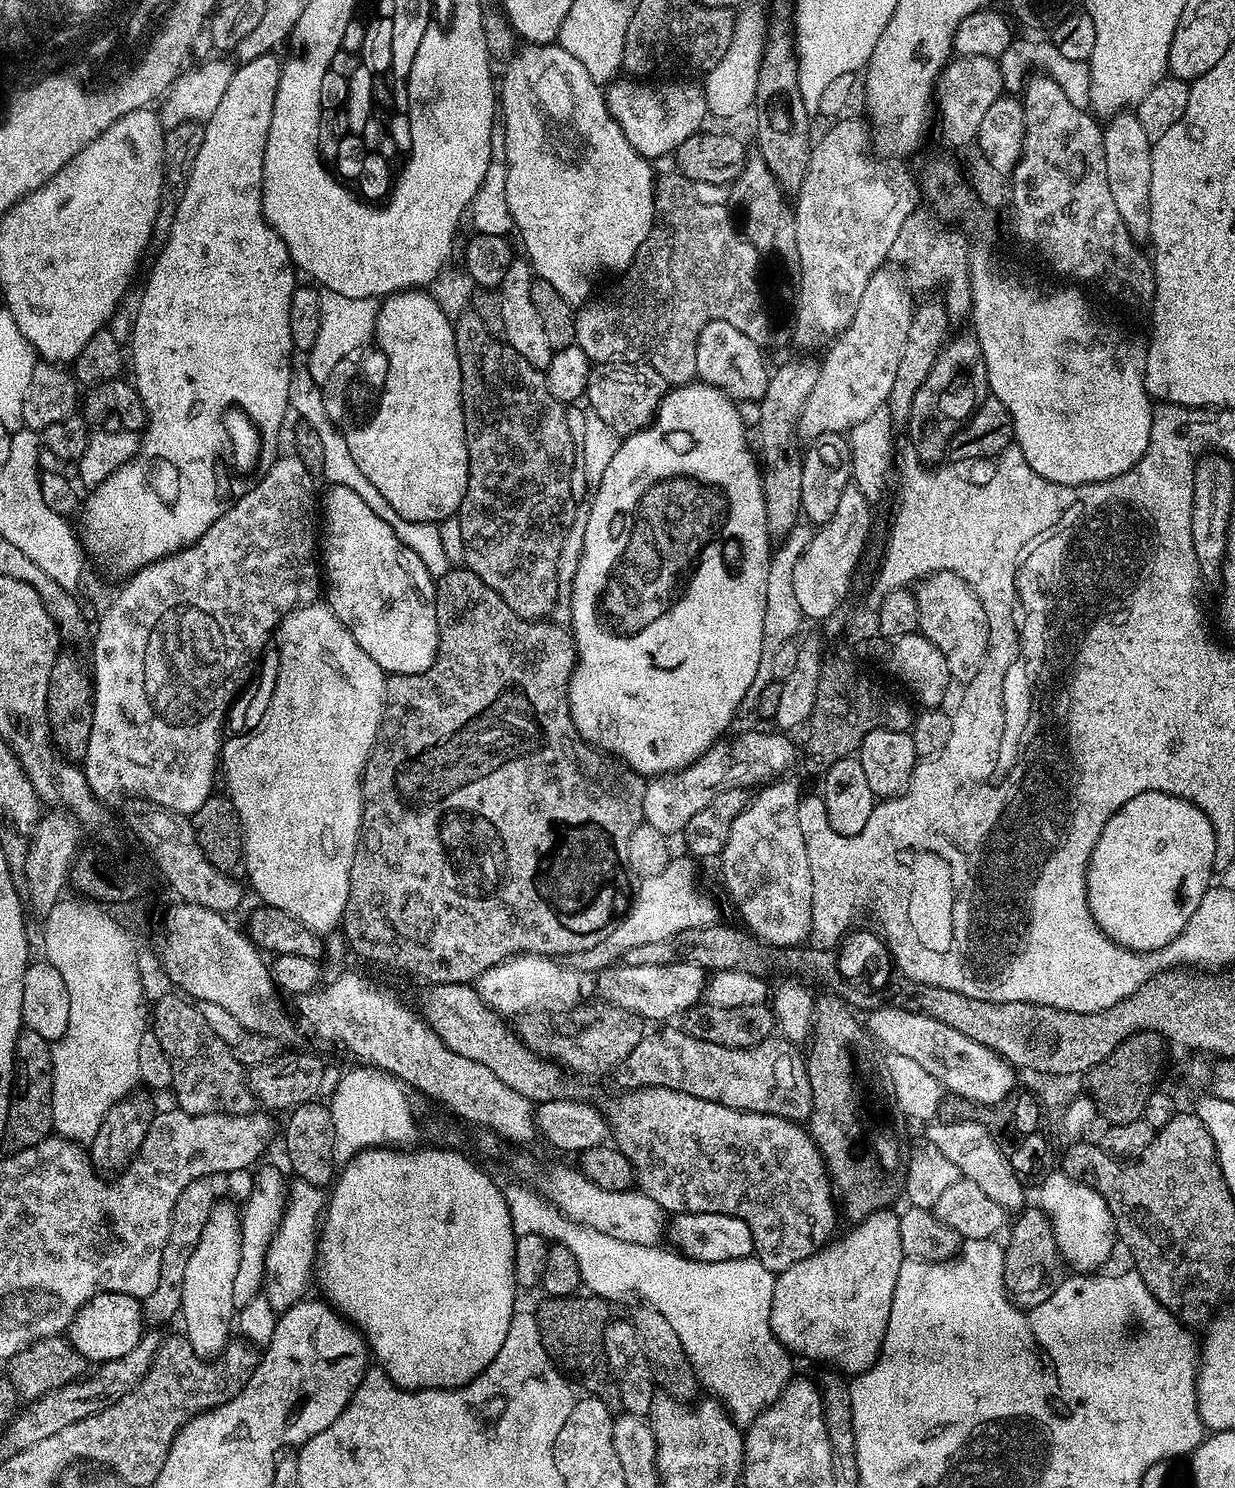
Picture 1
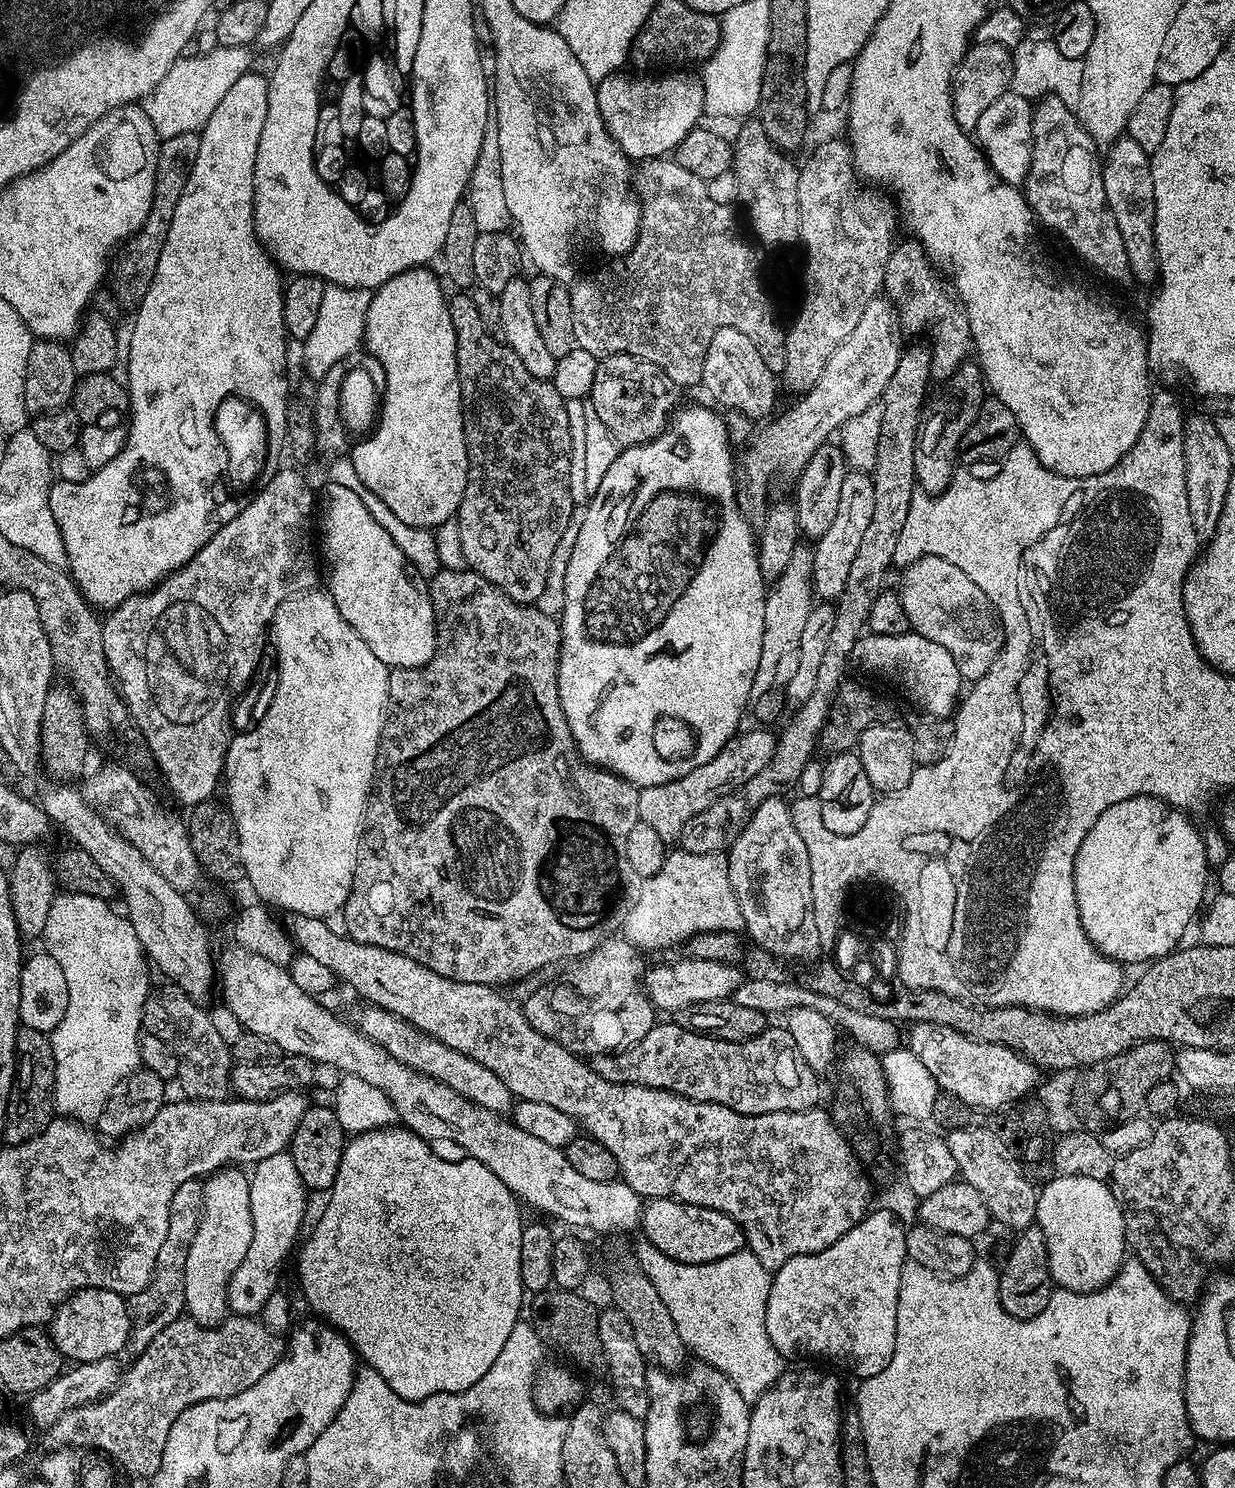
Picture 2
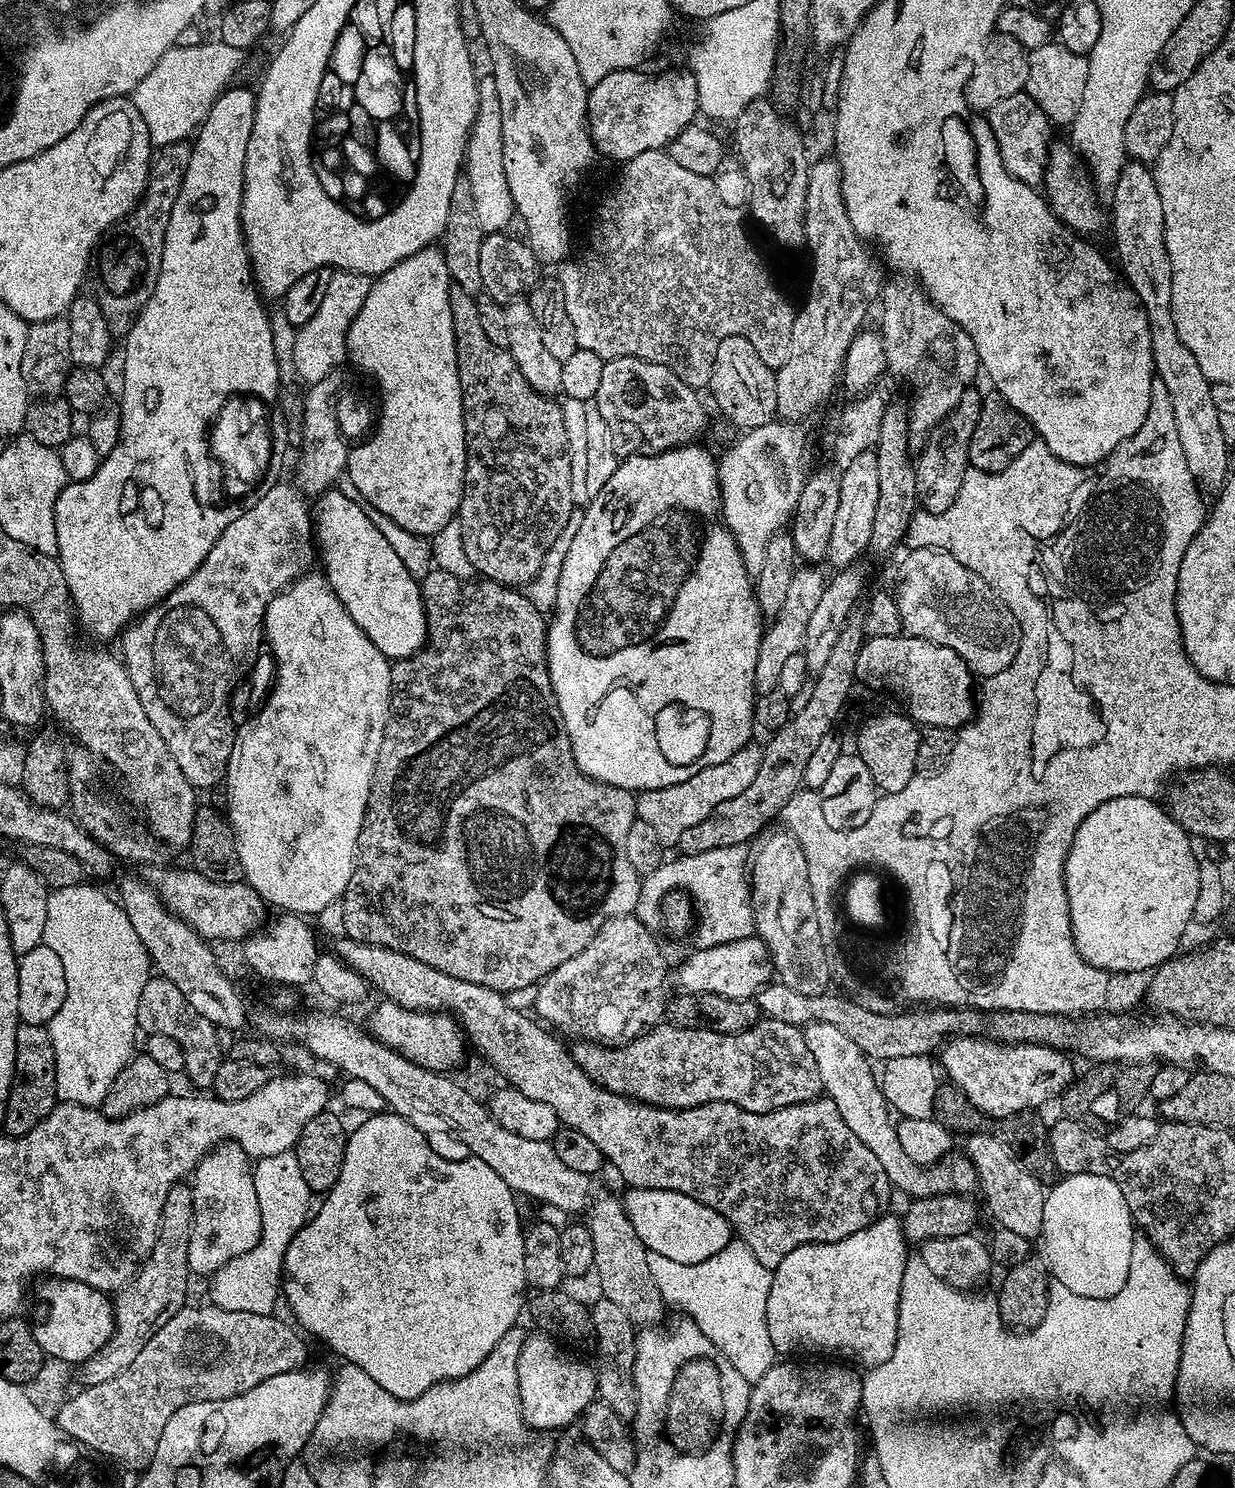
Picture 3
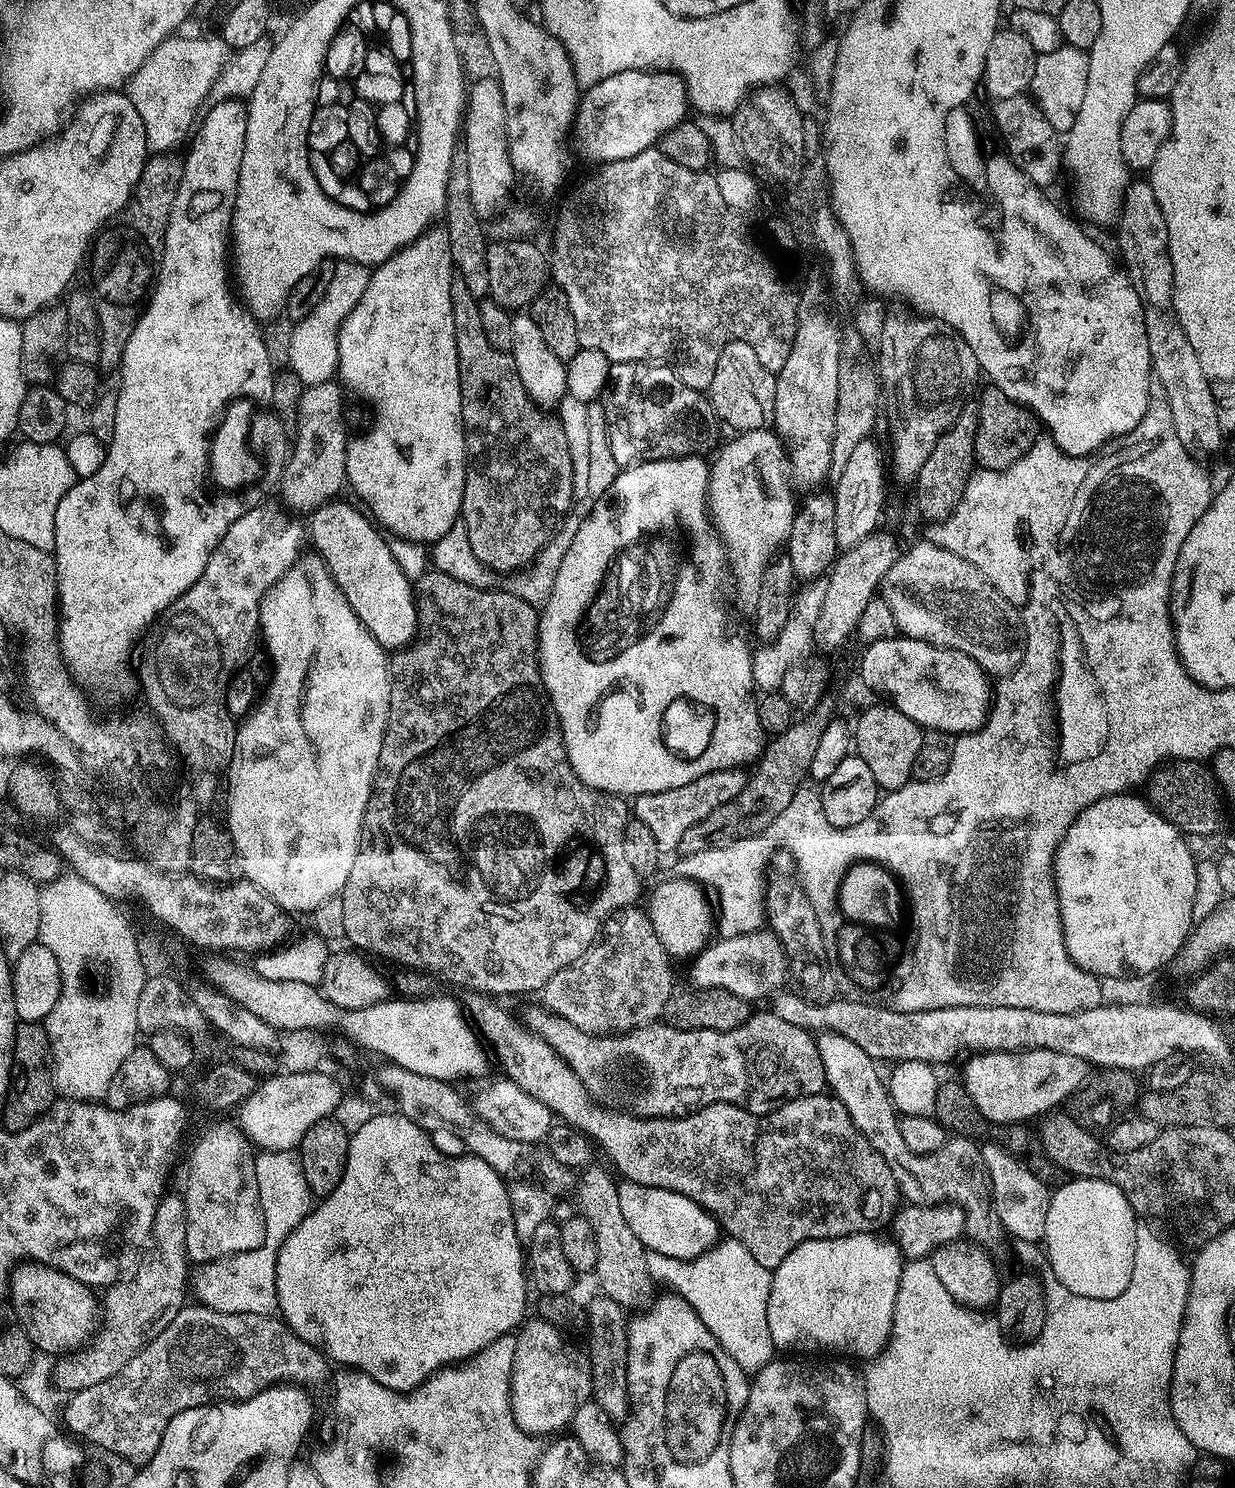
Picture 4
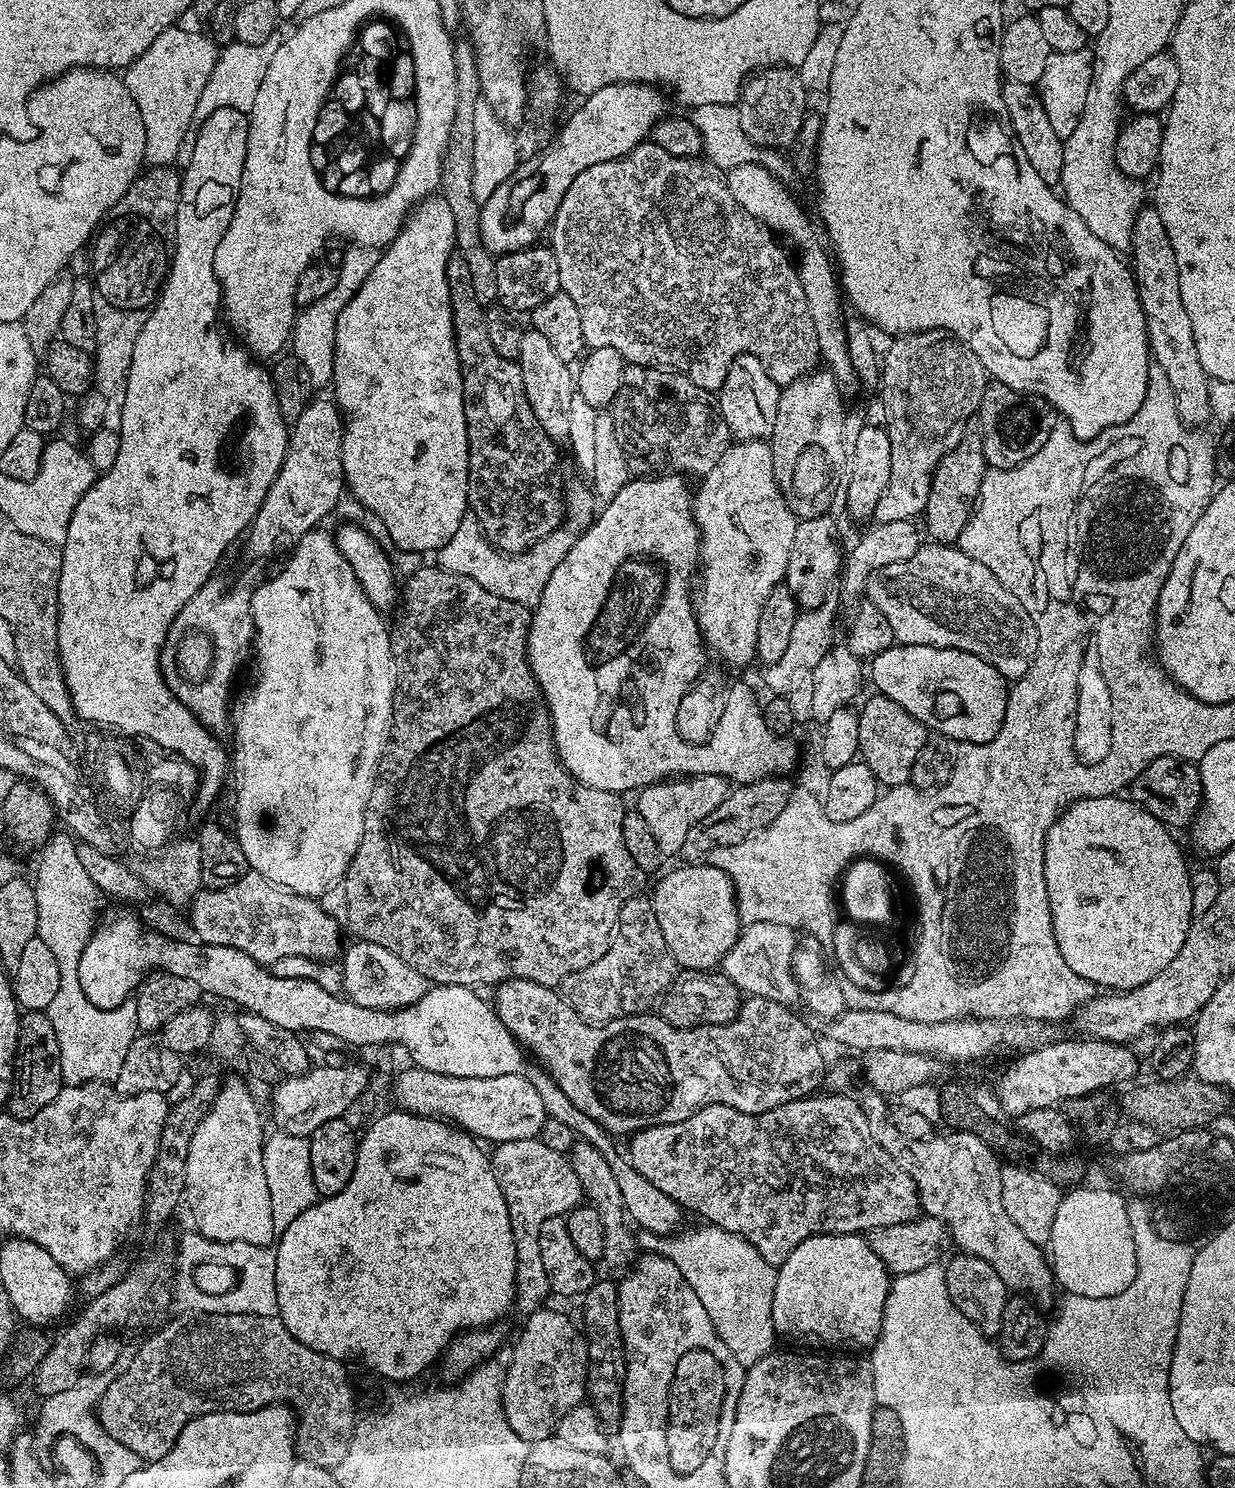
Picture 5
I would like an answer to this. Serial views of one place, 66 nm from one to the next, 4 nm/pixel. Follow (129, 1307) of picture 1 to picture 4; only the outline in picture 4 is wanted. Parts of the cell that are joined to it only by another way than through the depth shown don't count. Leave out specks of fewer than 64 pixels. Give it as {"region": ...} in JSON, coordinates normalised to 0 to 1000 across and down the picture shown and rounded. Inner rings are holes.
{"region":[[[17,848],[10,853],[6,859],[6,870],[10,871],[9,881],[26,900],[27,907],[33,909],[54,910],[72,900],[79,890],[79,871],[74,868],[77,868],[72,864],[57,859],[57,856],[42,852],[40,849]]]}

